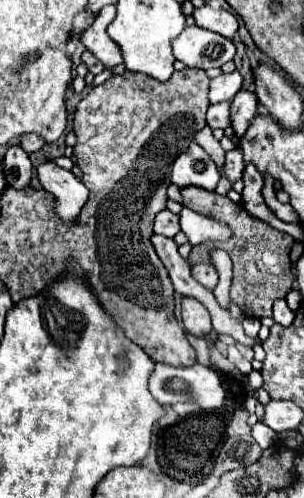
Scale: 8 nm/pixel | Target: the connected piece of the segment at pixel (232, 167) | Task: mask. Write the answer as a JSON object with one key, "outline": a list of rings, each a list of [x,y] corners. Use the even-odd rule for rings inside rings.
{"outline":[[[237,148],[225,154],[223,176],[225,176],[229,182],[237,182],[237,180],[241,180],[243,168],[245,168],[245,164],[243,164],[243,156],[241,156],[241,152],[239,152]]]}

